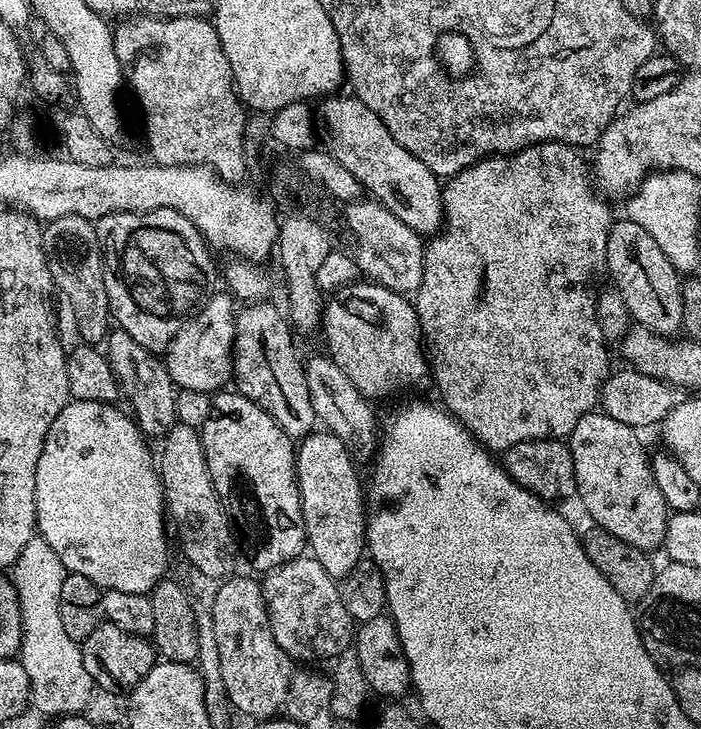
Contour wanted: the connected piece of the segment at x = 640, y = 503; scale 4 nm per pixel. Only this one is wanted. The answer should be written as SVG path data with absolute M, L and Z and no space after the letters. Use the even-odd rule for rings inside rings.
M603 410L587 412L578 418L578 426L574 426L572 435L567 437L568 449L574 458L574 474L576 475L576 495L582 498L593 515L597 529L604 529L616 535L632 548L652 554L664 543L664 535L668 529L670 509L666 498L662 498L662 490L658 490L658 482L652 473L652 460L646 449L640 445L637 429L626 426L626 422L618 422L618 418L610 418Z

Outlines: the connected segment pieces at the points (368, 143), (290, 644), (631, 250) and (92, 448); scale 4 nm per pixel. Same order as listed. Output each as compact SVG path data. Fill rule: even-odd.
M355 94L340 95L329 95L323 101L323 104L325 103L324 128L328 131L327 151L331 152L335 160L342 162L342 166L346 166L346 170L350 170L350 174L358 181L361 189L372 200L384 205L390 214L394 214L396 220L405 223L423 238L439 233L444 222L441 177L435 176L426 166L426 162L414 158L414 154L410 154L410 150L406 150L406 146L398 143L394 134L390 134L390 130L386 130L386 122L382 122L382 118L378 118L378 114L374 114L374 110L370 110L370 106L362 103Z
M301 554L272 569L263 577L261 588L275 641L293 659L330 660L347 651L353 643L356 626L346 610L341 587L311 556Z
M617 219L609 230L605 258L606 271L612 275L615 291L620 293L622 302L626 302L629 317L641 328L648 328L660 336L675 337L675 332L679 333L684 327L682 276L670 258L662 254L658 242L632 220Z
M69 399L58 418L48 431L46 442L42 446L42 458L38 458L38 470L34 478L34 490L36 491L36 526L38 534L50 544L51 549L62 560L68 572L82 574L90 578L101 590L113 588L114 590L126 590L126 594L148 594L156 587L159 580L165 579L168 568L168 540L164 537L164 520L166 521L166 501L164 489L160 486L160 474L157 465L152 464L152 456L148 453L145 437L137 427L137 422L129 413L116 409L115 403L103 404L93 400Z

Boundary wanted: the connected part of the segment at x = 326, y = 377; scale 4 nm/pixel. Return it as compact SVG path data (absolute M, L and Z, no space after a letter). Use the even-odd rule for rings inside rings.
M327 354L307 357L304 365L306 386L310 386L310 400L314 402L316 419L327 431L333 432L348 447L349 452L357 457L371 457L378 448L378 424L372 413L369 397L363 396L350 382L350 378L336 365ZM360 455L360 456L359 456Z

